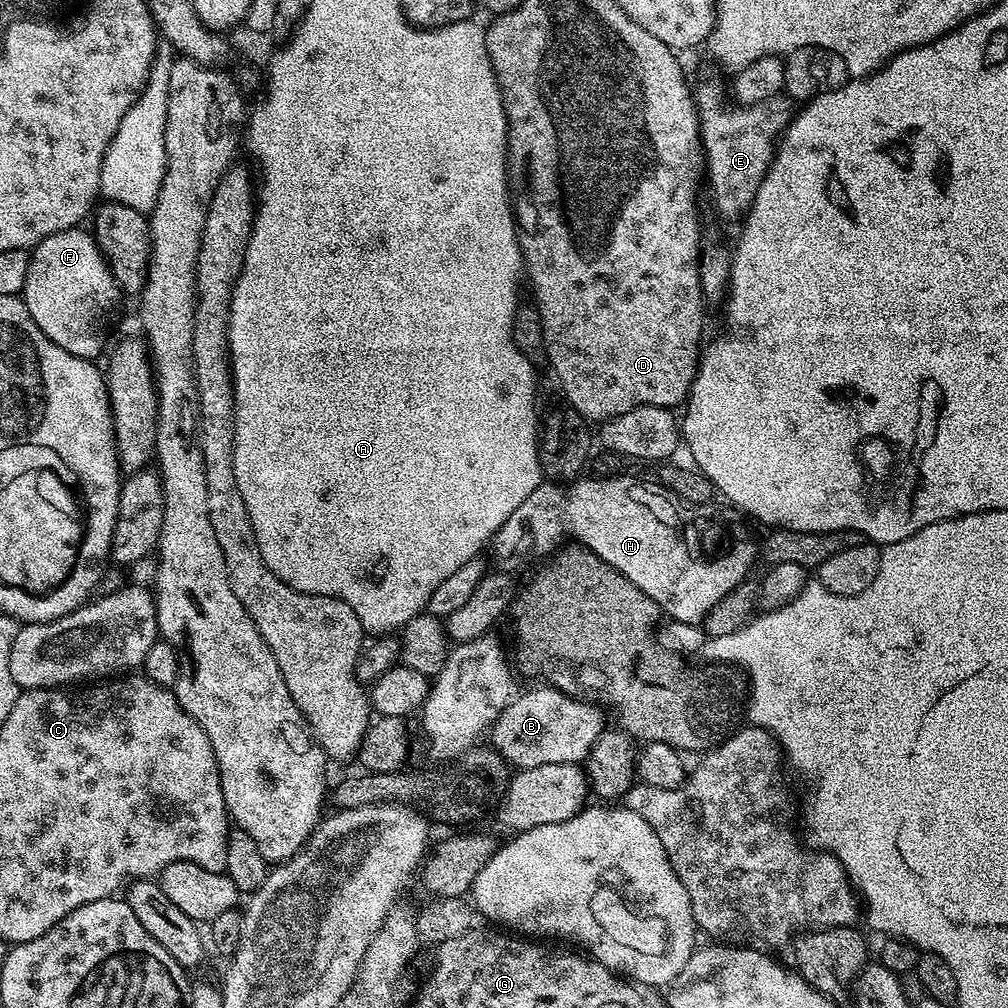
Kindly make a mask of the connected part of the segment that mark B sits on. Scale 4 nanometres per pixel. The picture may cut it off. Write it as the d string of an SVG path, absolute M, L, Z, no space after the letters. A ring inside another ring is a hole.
M540 686L544 688L532 688L529 692L524 692L517 695L515 698L508 701L508 705L500 711L500 716L494 723L492 723L490 729L490 740L491 747L495 748L496 753L500 755L505 764L511 766L513 769L519 770L521 768L533 768L534 766L546 766L550 762L562 762L563 764L580 764L584 762L587 756L591 752L591 747L594 746L594 742L599 738L606 730L606 724L604 724L604 716L595 708L592 704L587 704L587 699L584 698L573 698L568 696L565 692L559 692L557 688L551 686Z

